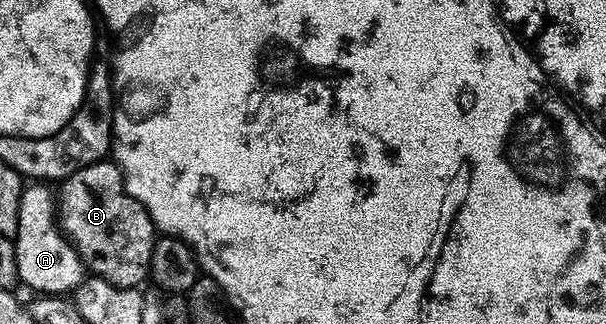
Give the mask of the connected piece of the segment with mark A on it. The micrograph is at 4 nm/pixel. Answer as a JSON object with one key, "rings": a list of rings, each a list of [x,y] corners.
{"rings":[[[28,183],[20,196],[16,246],[16,275],[40,295],[68,295],[86,277],[86,262],[68,240],[58,220],[58,197],[44,183]]]}

